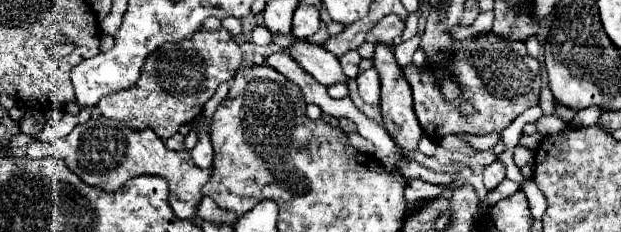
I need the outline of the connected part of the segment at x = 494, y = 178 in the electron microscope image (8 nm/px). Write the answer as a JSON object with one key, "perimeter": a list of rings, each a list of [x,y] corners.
{"perimeter":[[[495,160],[493,164],[489,164],[485,168],[485,186],[487,186],[487,190],[493,190],[503,178],[505,178],[505,166],[503,166],[503,162]]]}

